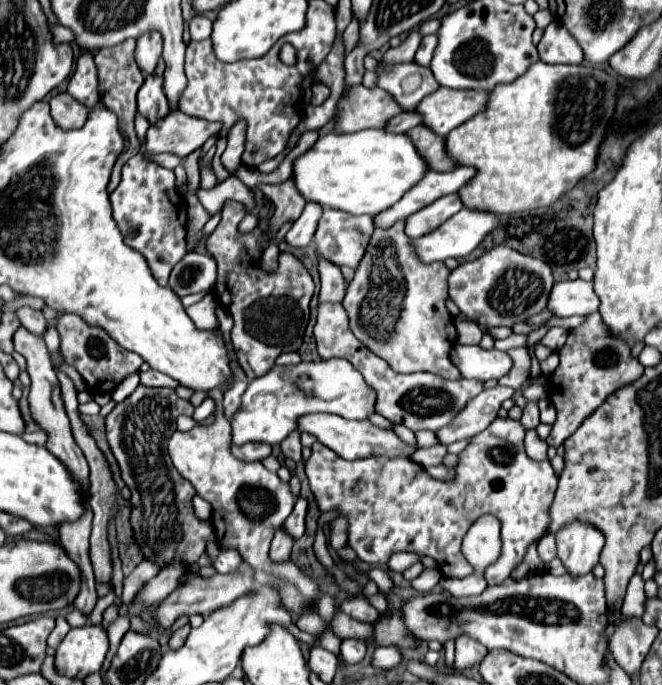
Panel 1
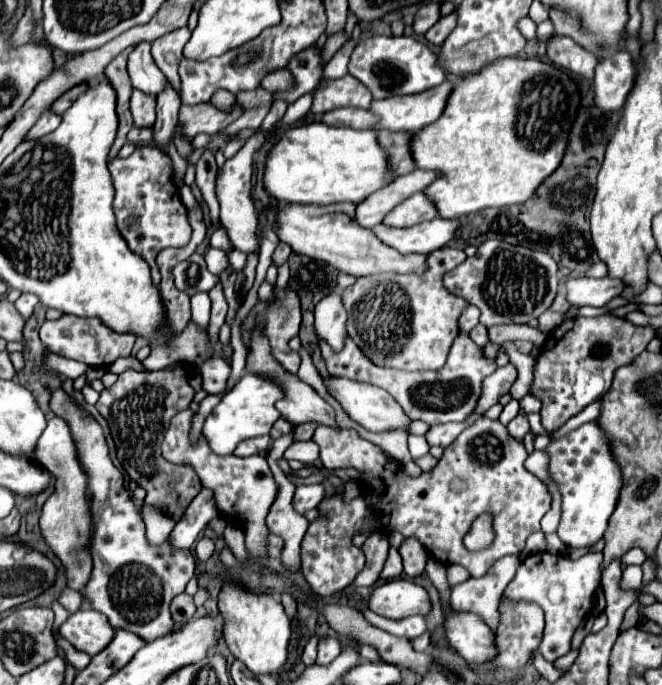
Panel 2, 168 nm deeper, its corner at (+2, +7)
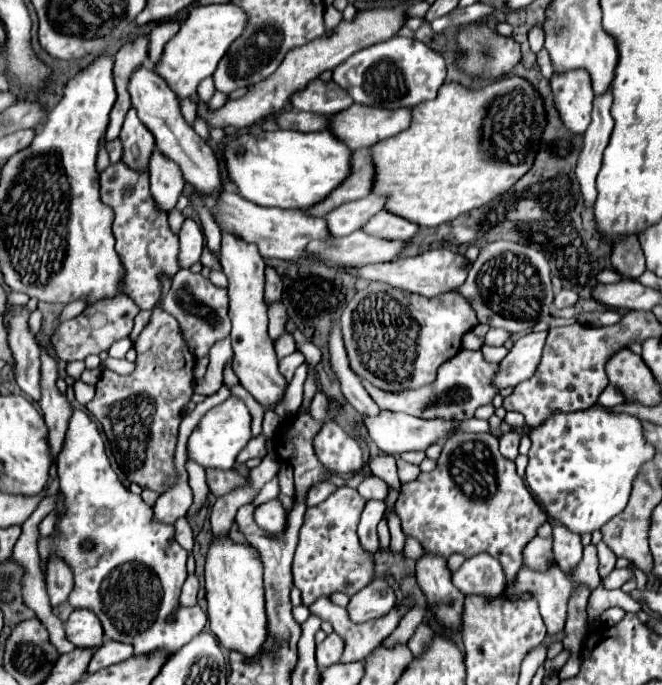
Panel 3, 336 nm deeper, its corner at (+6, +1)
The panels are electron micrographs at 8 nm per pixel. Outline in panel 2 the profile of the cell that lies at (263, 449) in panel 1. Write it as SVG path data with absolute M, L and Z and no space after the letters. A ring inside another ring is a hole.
M260 436L260 438L250 438L250 440L242 440L234 454L236 456L252 456L252 454L260 454L270 446L270 436Z

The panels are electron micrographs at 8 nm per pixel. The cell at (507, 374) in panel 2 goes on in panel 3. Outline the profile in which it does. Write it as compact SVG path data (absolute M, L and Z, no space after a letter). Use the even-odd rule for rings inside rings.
M530 332L522 336L508 352L508 356L500 362L500 370L494 378L494 384L498 388L504 388L528 380L540 364L544 340L546 340L546 332Z

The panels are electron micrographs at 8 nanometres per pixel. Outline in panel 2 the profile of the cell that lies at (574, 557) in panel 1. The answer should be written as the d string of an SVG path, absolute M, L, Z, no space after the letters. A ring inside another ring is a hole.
M588 422L560 440L552 438L546 452L550 452L550 472L554 472L562 492L562 518L556 534L570 548L588 548L604 538L622 486L620 468L616 468L608 450L608 440L594 422Z

